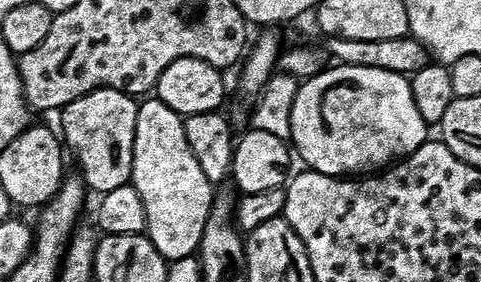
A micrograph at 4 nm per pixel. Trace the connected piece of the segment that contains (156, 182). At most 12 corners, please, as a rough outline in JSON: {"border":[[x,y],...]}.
{"border":[[137,105],[131,182],[167,261],[200,248],[215,187],[183,116]]}

